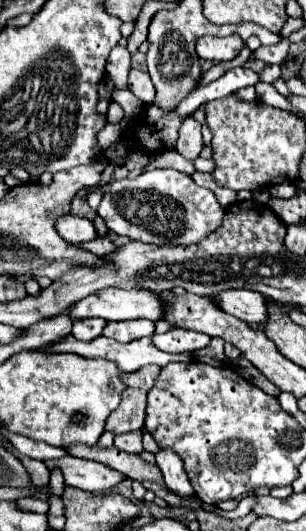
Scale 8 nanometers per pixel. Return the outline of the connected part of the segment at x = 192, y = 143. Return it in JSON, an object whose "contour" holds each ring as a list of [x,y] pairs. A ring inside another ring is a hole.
{"contour":[[[190,117],[184,119],[182,127],[180,127],[180,137],[176,143],[176,151],[186,157],[186,159],[196,159],[202,151],[204,143],[202,143],[202,133],[200,133],[200,123]]]}

